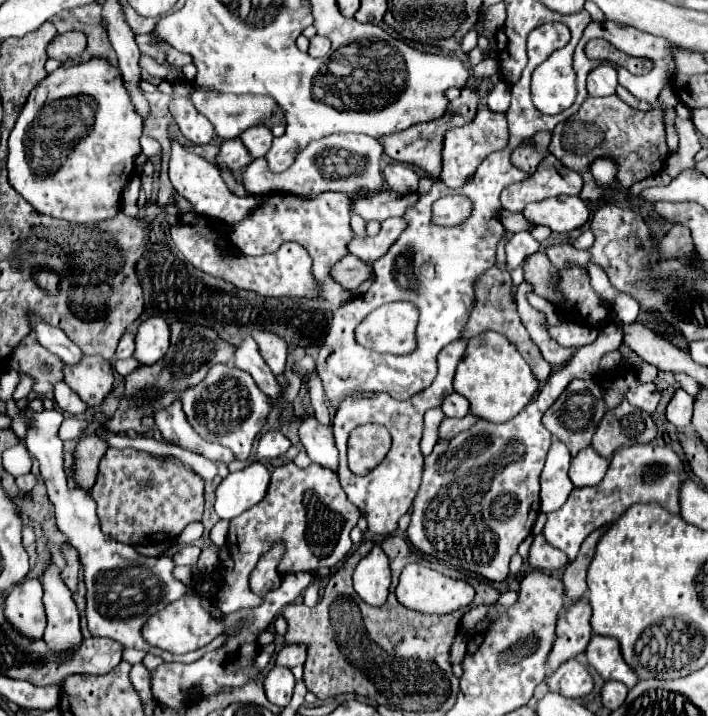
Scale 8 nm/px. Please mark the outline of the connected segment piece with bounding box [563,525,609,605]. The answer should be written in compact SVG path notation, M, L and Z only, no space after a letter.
M603 525L599 529L595 529L581 545L581 551L577 555L575 561L571 561L565 571L563 571L563 583L565 583L565 597L567 597L567 605L575 603L577 599L585 597L587 595L587 583L585 583L585 573L587 573L587 567L593 559L593 553L595 553L595 547L597 547L597 541L605 535L609 525Z

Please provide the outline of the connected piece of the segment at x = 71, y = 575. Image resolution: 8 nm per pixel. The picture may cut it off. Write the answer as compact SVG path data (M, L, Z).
M65 547L63 549L63 555L67 559L67 567L63 569L61 573L61 579L65 581L65 585L69 587L71 593L77 593L77 583L79 583L79 569L81 569L81 563L79 563L79 555L73 547Z

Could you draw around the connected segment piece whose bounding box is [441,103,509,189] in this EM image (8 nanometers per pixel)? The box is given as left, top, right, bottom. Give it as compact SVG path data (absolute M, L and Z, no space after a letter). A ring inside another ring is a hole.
M479 103L477 115L471 123L463 125L463 127L455 127L449 129L445 133L445 145L443 145L443 169L441 169L441 181L451 187L457 189L465 183L465 179L469 175L475 173L475 169L479 167L479 163L493 151L499 151L503 147L507 147L507 139L509 139L509 131L507 131L507 119L503 113L493 113L487 105Z

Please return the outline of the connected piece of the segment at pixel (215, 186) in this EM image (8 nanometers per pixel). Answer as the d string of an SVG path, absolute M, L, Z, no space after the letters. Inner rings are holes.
M171 139L171 161L169 161L169 179L173 183L173 187L177 189L177 193L181 193L197 213L201 213L203 217L209 217L209 219L215 219L215 221L225 221L225 223L237 223L241 221L243 217L247 217L247 213L251 209L255 209L259 205L259 201L249 195L249 197L237 197L233 195L219 169L205 161L203 157L195 155L195 153L189 153L181 147L181 143L177 139Z

